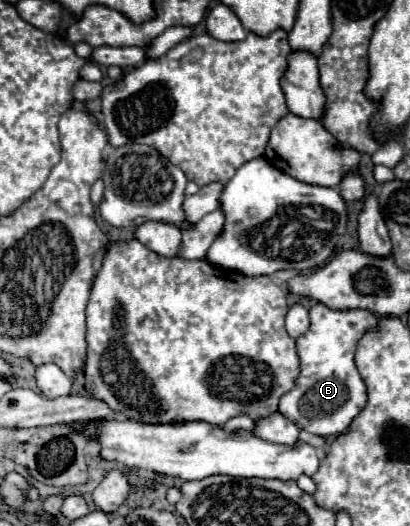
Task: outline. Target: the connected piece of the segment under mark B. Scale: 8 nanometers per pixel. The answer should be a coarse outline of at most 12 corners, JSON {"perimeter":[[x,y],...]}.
{"perimeter":[[309,311],[299,377],[279,413],[309,433],[347,431],[367,403],[353,355],[379,319]]}

